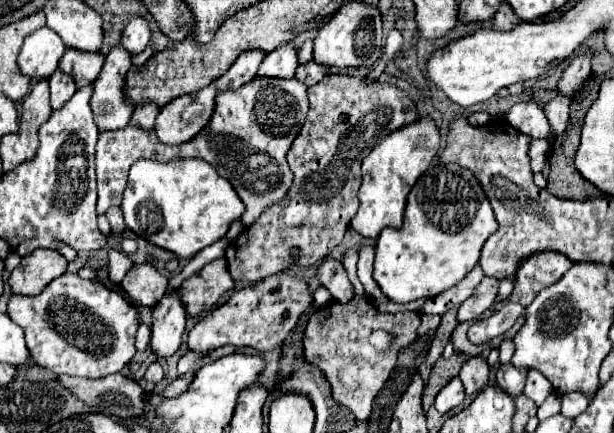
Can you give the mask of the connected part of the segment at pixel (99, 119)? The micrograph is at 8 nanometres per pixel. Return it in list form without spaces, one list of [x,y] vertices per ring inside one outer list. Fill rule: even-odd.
[[[118,44],[104,60],[102,72],[94,82],[90,108],[100,132],[124,128],[132,118],[132,104],[124,96],[124,80],[130,68],[130,54]]]

